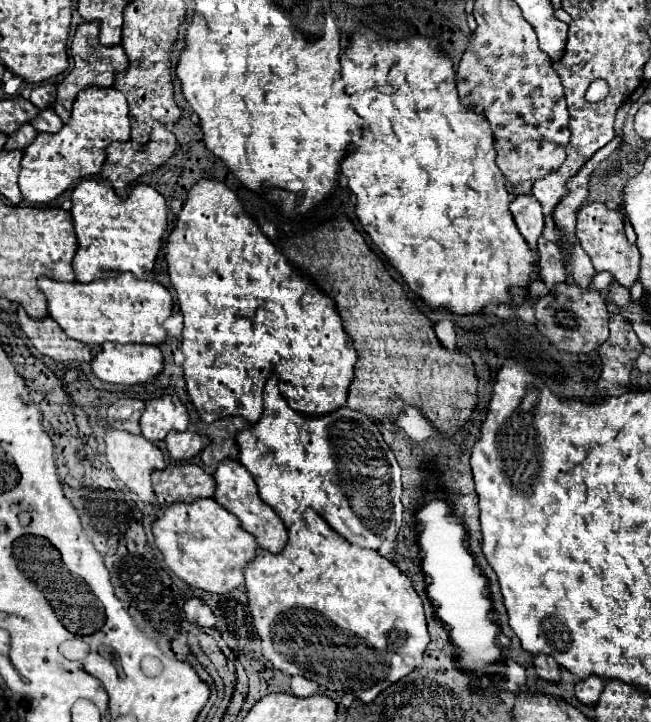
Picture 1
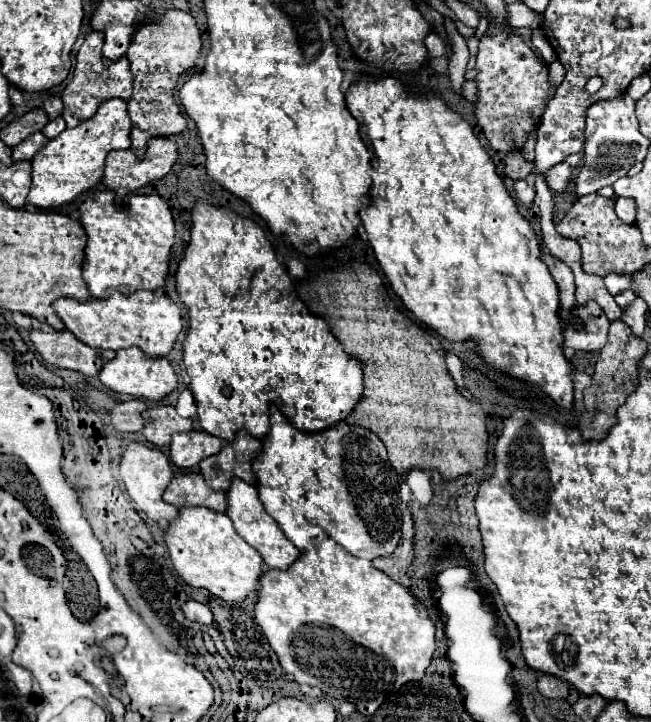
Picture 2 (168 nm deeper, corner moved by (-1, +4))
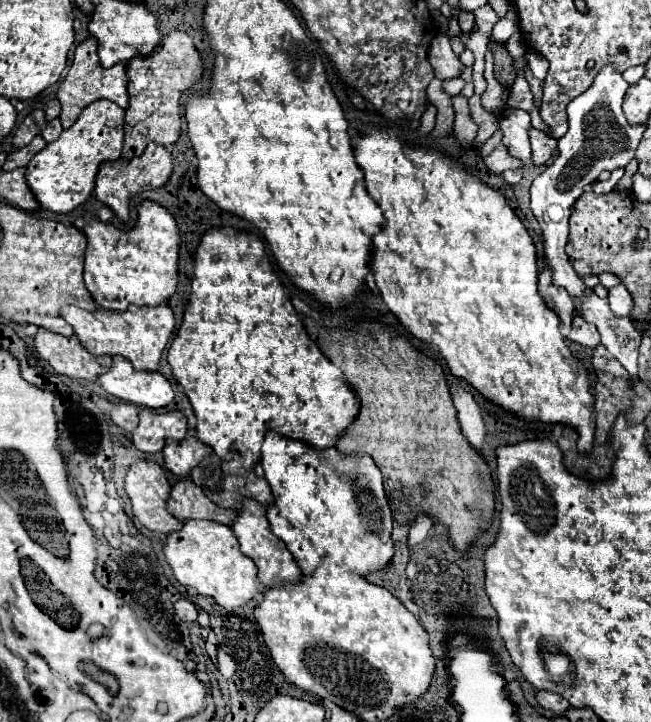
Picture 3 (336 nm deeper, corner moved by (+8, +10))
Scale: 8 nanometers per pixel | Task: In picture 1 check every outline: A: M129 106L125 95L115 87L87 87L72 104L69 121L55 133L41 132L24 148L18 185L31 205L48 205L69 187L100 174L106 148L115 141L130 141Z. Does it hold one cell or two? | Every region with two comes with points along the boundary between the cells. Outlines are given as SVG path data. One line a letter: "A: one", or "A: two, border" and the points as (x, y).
A: one

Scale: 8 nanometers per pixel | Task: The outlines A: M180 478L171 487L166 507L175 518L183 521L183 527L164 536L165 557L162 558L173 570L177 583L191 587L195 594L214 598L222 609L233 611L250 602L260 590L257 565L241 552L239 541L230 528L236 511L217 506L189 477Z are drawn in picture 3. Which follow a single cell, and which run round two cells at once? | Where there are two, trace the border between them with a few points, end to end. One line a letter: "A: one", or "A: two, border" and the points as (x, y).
A: two, border (183, 521), (189, 518), (204, 518), (224, 522), (229, 525)

